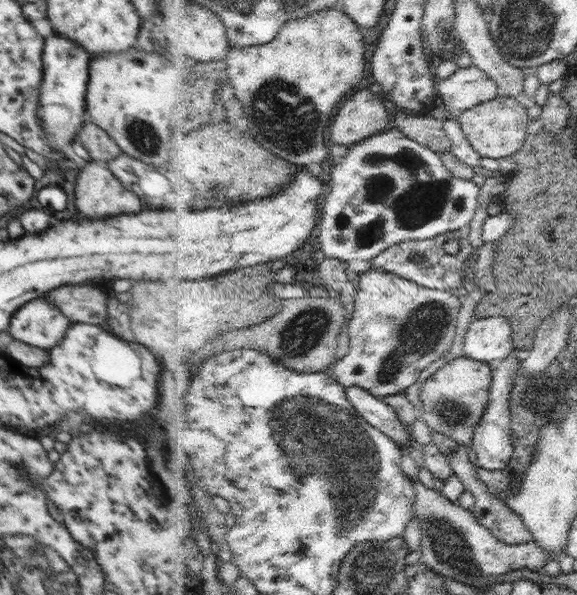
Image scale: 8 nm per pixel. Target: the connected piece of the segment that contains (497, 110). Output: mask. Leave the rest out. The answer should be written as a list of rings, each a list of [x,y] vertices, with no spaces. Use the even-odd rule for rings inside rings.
[[[504,94],[477,106],[477,108],[467,110],[460,117],[463,130],[465,130],[465,134],[467,134],[473,148],[480,151],[484,157],[493,157],[495,159],[515,155],[526,146],[532,121],[533,119],[529,117],[527,107],[523,107],[516,97]]]

